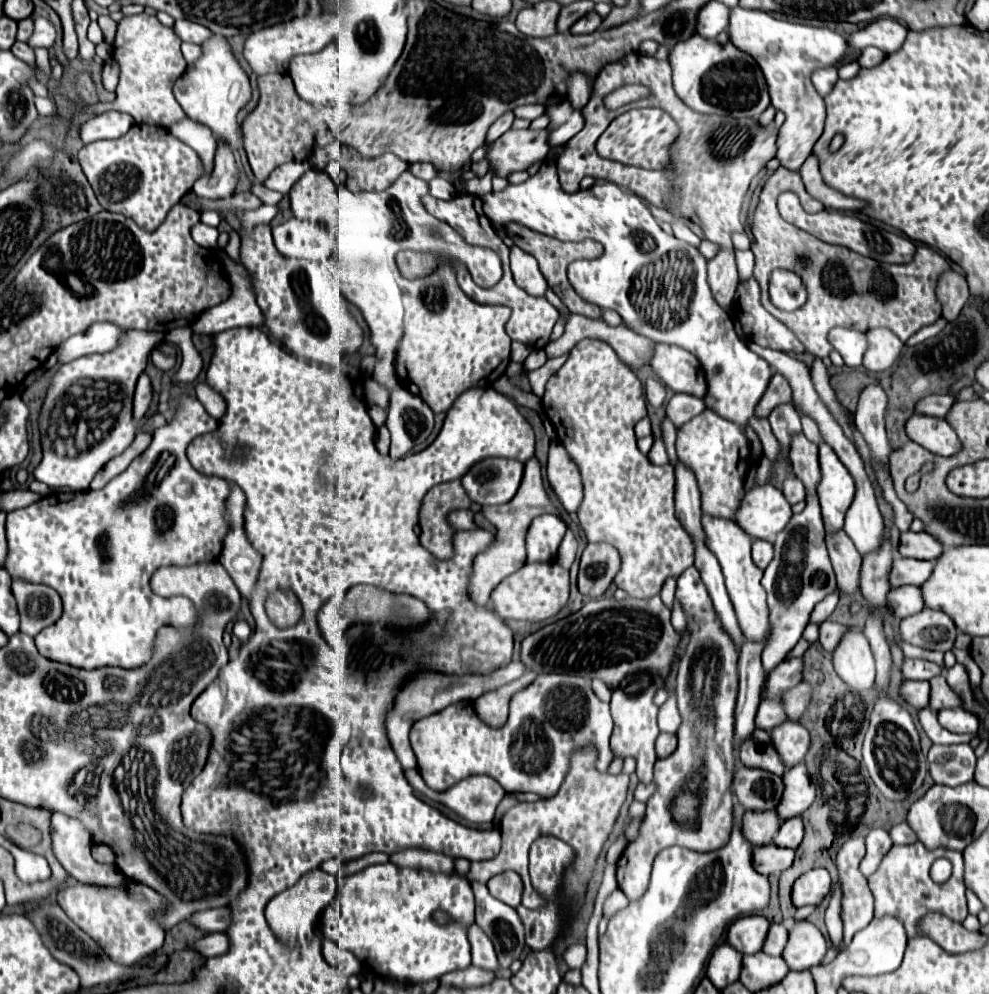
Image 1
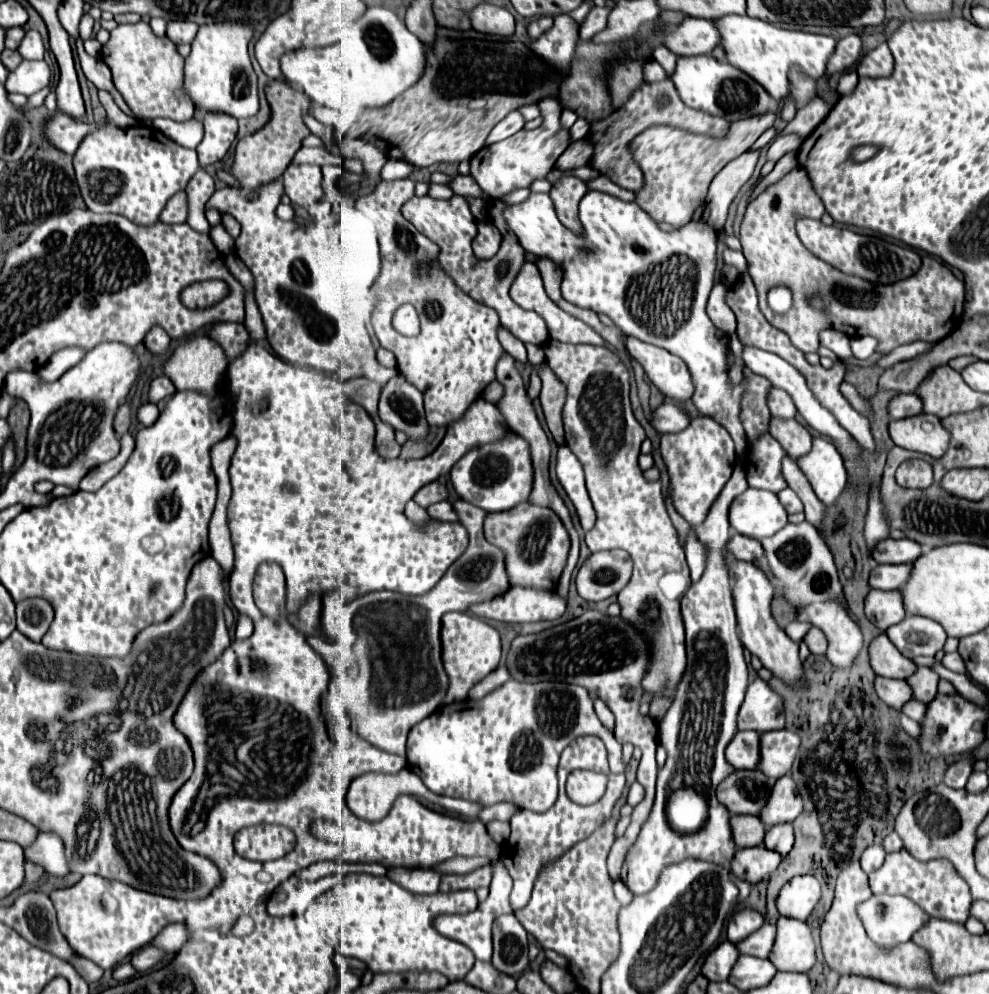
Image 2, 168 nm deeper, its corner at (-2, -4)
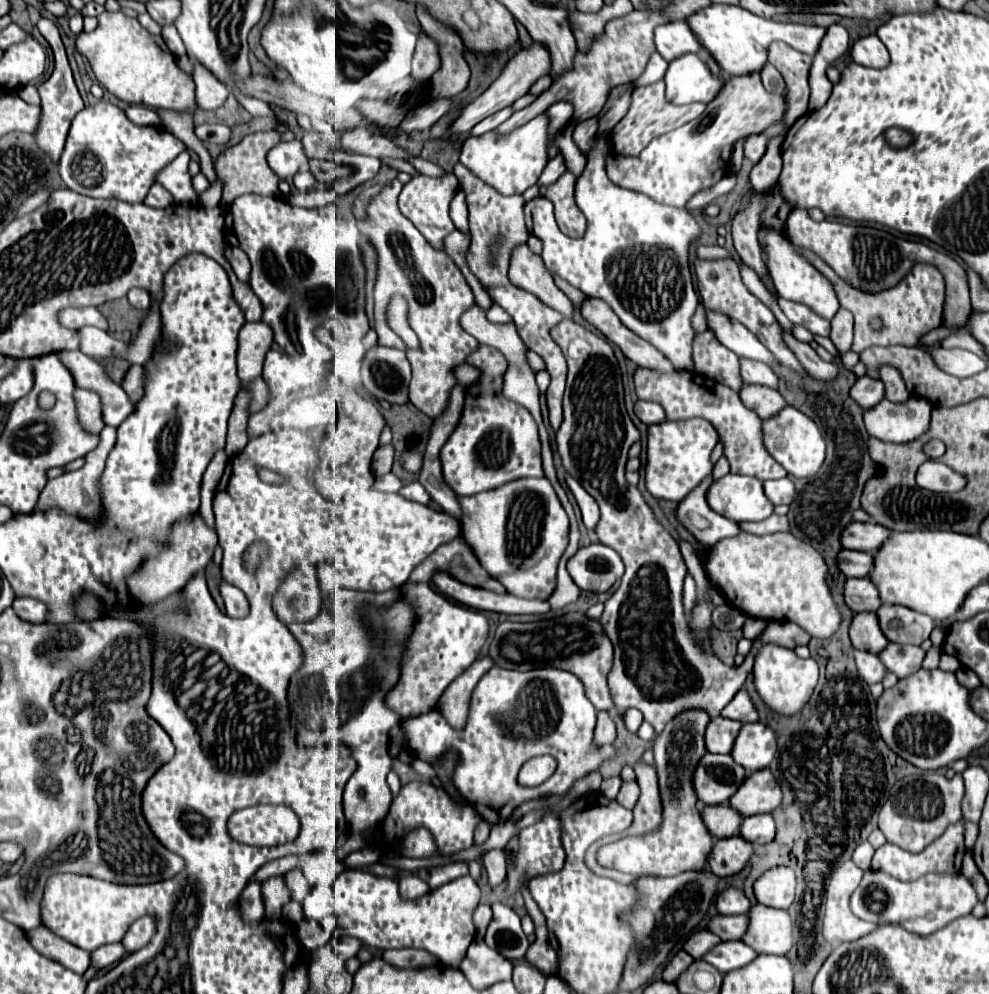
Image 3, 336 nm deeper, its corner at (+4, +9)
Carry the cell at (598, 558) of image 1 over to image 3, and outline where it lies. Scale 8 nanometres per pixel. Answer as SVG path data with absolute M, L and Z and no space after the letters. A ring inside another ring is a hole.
M602 543L578 549L566 567L580 589L594 593L608 591L624 575L622 559L612 547Z

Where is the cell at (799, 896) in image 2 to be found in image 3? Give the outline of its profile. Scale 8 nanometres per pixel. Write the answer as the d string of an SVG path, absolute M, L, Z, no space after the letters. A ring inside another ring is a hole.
M774 867L766 871L756 883L754 893L758 903L776 907L776 909L788 909L794 903L796 895L796 873L790 867Z

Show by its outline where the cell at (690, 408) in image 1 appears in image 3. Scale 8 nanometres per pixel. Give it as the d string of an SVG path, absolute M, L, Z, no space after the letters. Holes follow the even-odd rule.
M636 401L634 413L646 425L654 425L654 423L666 421L666 411L658 403L654 403L654 401Z

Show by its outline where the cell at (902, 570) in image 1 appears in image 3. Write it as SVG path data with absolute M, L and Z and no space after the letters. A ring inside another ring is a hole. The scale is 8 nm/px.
M842 549L838 555L838 565L846 577L868 577L874 567L874 555Z

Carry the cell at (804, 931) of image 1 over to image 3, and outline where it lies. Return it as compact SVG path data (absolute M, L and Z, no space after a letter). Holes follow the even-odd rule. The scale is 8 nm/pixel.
M756 905L750 909L750 927L742 941L758 953L786 955L794 945L794 923L784 909Z

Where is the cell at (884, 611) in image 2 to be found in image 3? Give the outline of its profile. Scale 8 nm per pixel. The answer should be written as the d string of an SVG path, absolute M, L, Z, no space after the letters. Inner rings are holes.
M848 579L844 601L854 613L876 613L878 607L882 607L882 599L878 593L878 587L868 579Z

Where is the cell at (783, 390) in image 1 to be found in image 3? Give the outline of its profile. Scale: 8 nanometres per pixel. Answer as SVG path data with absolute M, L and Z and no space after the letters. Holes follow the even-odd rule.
M708 329L694 339L694 365L700 375L706 375L732 391L740 391L744 387L740 375L740 359L730 349L718 343L716 335Z

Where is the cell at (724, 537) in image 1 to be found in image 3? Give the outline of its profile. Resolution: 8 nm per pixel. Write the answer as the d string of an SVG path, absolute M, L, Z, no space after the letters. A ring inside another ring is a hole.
M766 643L760 647L754 659L754 685L760 693L760 697L770 705L774 711L784 715L798 713L804 703L810 699L814 687L818 681L818 665L810 659L800 659L792 649L780 647L774 643Z

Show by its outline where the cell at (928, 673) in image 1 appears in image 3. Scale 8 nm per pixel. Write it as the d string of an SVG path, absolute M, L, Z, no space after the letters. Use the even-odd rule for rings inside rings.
M856 613L850 625L850 639L852 645L860 651L868 651L874 655L880 655L886 645L890 643L878 625L878 617L874 613Z

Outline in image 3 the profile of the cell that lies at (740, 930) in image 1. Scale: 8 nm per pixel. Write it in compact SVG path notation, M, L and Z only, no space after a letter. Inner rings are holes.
M726 889L716 899L716 909L720 915L742 915L750 911L750 901L740 889Z

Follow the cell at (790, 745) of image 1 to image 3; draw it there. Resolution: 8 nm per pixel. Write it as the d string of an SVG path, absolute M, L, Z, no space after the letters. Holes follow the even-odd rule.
M746 723L734 743L732 757L738 765L748 769L748 773L766 769L774 759L778 749L778 735L764 723Z

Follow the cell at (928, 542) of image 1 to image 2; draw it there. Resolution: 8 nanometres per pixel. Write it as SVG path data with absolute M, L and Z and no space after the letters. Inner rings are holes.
M880 540L874 548L872 548L872 560L878 564L910 564L920 556L920 544L912 542L912 540Z

